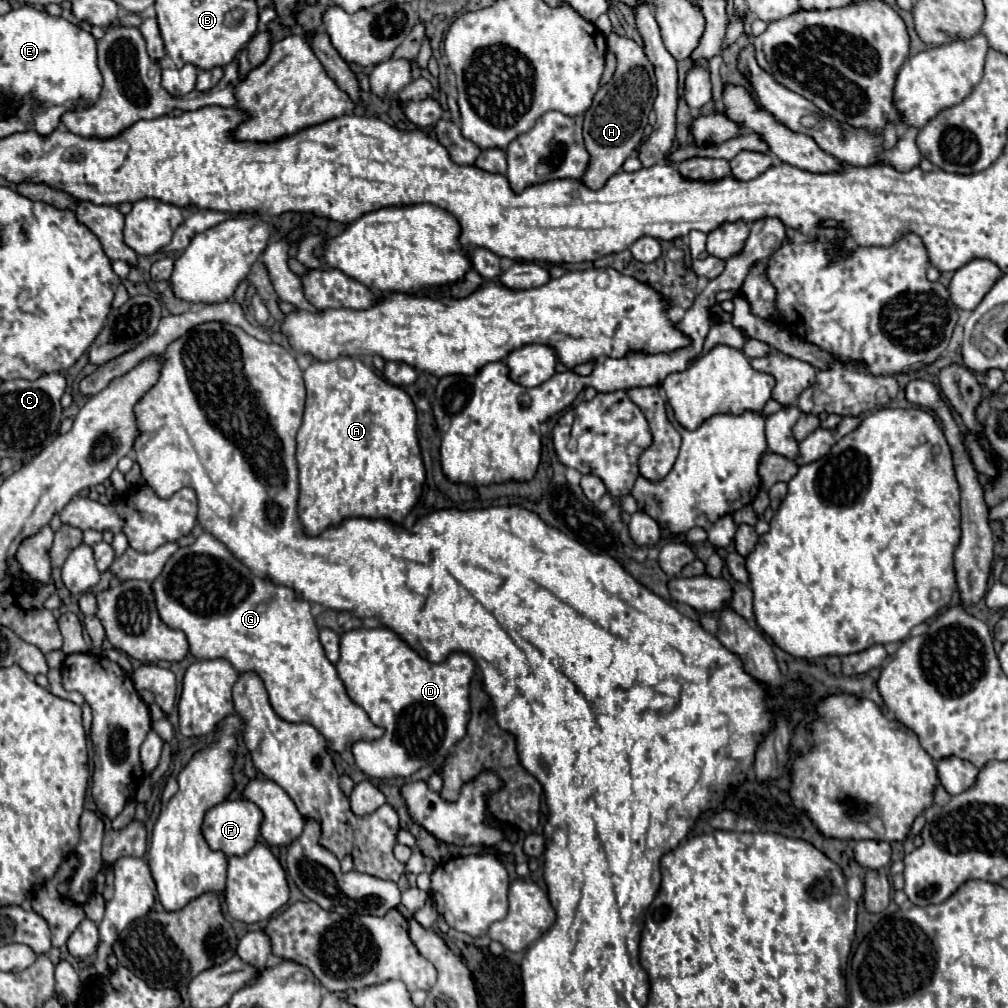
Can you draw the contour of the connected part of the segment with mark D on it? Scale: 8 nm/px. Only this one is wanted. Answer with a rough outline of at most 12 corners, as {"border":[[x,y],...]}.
{"border":[[388,628],[340,638],[348,696],[386,730],[372,778],[440,764],[466,734],[474,660],[430,664]]}

